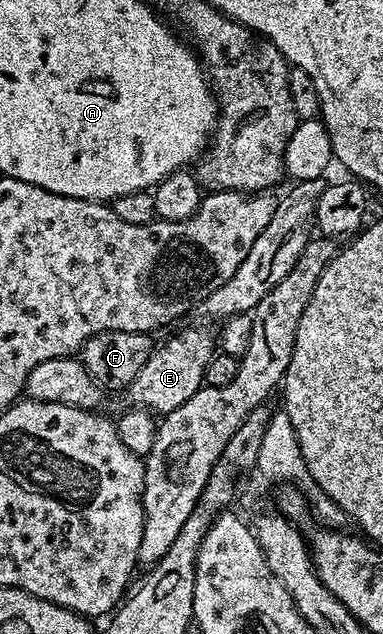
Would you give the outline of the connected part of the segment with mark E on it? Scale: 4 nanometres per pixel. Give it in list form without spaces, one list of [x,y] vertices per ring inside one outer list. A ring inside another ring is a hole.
[[[191,328],[175,335],[165,347],[158,347],[127,389],[136,407],[164,416],[196,395],[204,385],[204,370],[217,352],[216,337]]]

